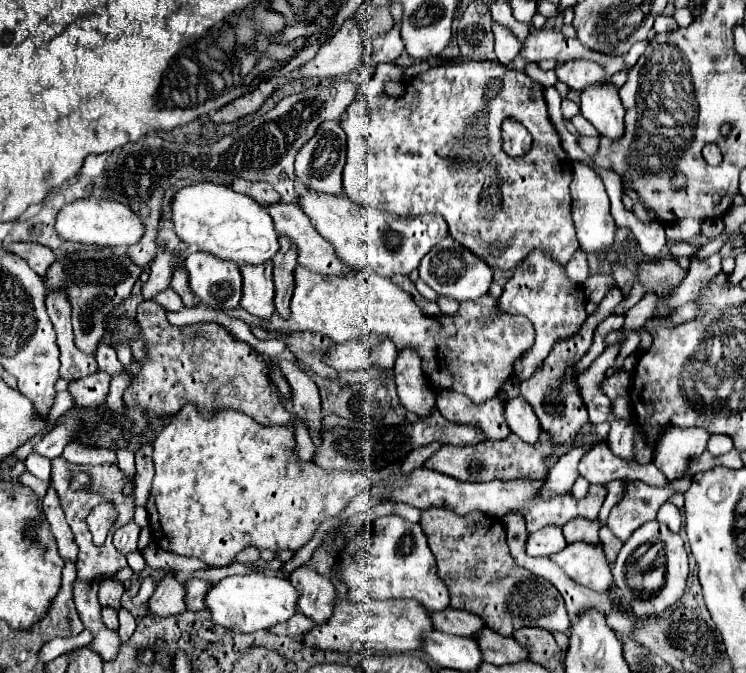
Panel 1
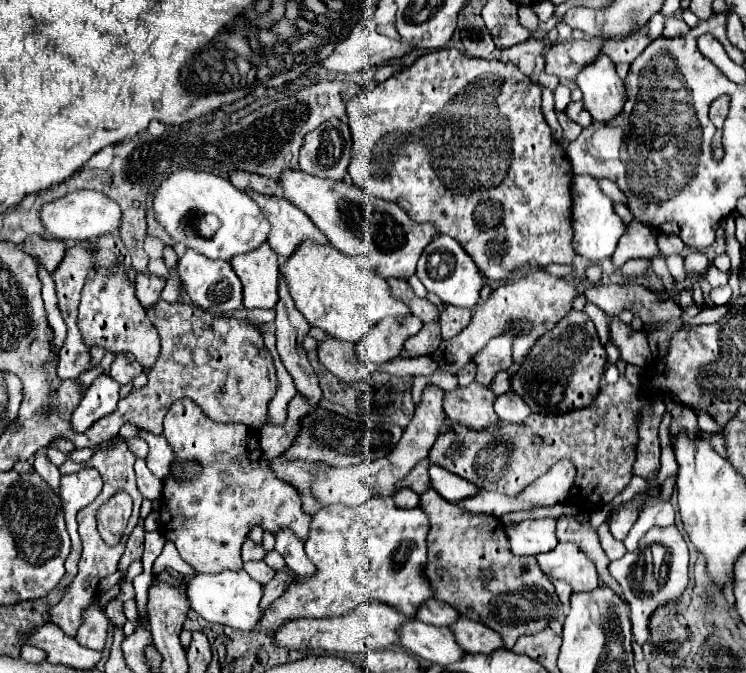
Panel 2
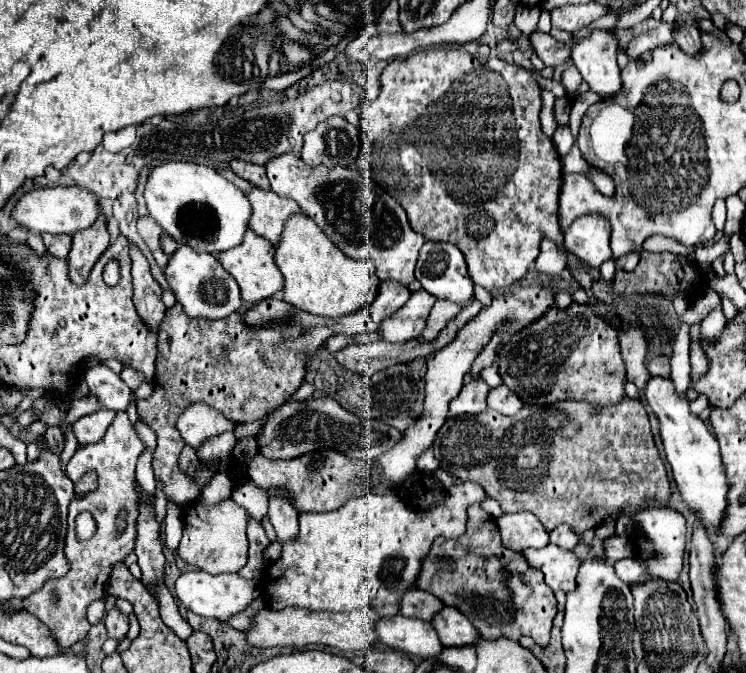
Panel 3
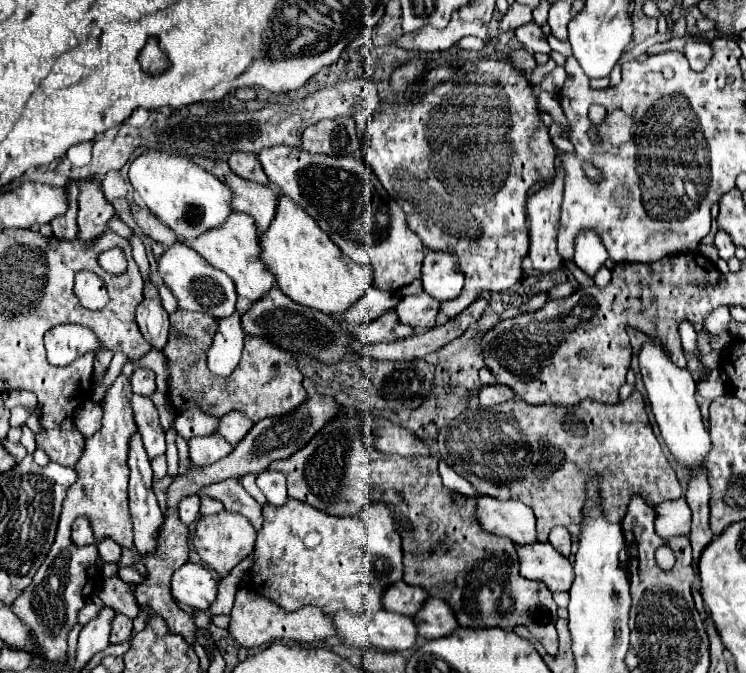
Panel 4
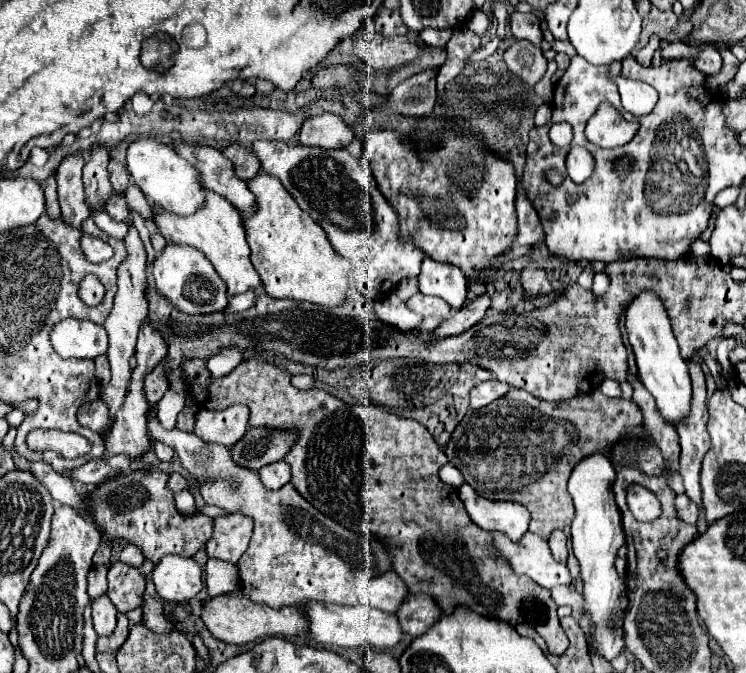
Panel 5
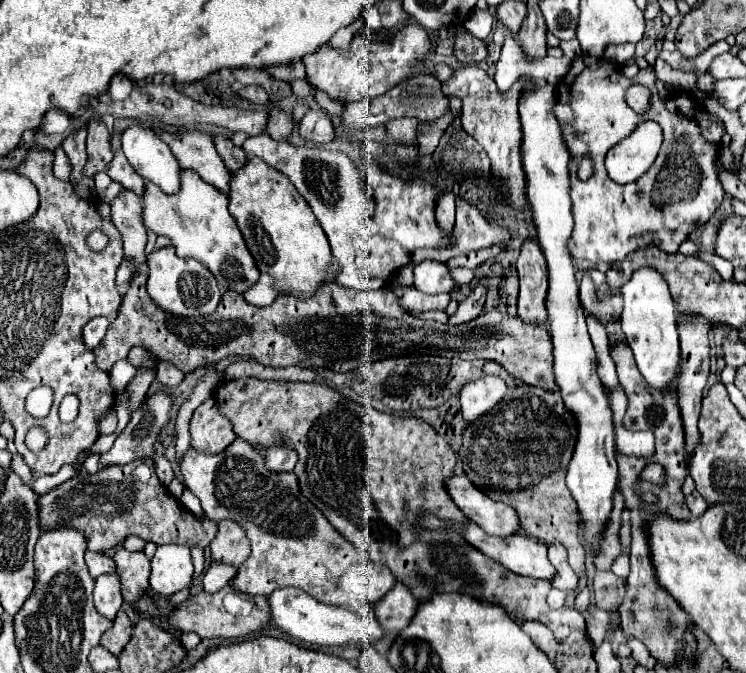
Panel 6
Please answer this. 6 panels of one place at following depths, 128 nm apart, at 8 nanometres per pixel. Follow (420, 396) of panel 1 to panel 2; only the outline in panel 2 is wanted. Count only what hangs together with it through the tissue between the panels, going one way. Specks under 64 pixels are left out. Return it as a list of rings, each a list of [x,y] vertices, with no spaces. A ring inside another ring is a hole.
[[[432,320],[432,322],[426,322],[416,336],[406,340],[404,350],[408,352],[408,356],[432,354],[438,348],[440,340],[442,340],[442,336],[440,336],[440,320]]]

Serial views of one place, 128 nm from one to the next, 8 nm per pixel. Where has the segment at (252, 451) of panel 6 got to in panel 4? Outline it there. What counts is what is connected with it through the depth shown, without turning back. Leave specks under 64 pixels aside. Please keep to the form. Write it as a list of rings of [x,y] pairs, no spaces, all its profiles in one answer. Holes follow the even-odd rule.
[[[132,396],[132,409],[136,426],[142,434],[142,442],[150,460],[158,454],[164,454],[164,428],[158,420],[158,410],[150,398]],[[216,434],[202,436],[202,438],[190,438],[188,448],[190,448],[192,464],[196,464],[196,466],[210,466],[210,464],[226,458],[232,452],[232,446]],[[209,497],[201,498],[200,514],[202,514],[202,516],[218,514],[218,512],[222,512],[222,510],[224,510],[222,502],[218,502],[218,500],[211,499]],[[288,498],[282,506],[270,502],[262,506],[262,516],[264,524],[252,552],[252,586],[286,612],[302,606],[318,606],[324,614],[342,608],[356,614],[376,612],[382,608],[382,590],[402,578],[402,540],[394,530],[396,516],[382,502],[368,504],[360,516],[338,518]]]

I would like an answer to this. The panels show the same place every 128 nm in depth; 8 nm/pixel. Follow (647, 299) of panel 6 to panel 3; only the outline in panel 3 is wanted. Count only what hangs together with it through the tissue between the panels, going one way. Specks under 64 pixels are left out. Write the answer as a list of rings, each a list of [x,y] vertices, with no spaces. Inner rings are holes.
[[[652,376],[646,384],[646,400],[648,406],[654,410],[660,422],[660,436],[664,442],[666,458],[672,466],[674,480],[682,492],[682,498],[692,508],[692,512],[702,520],[702,524],[718,526],[724,518],[726,508],[726,492],[728,482],[724,476],[724,466],[720,460],[720,450],[714,434],[706,428],[706,424],[690,410],[688,396],[678,396],[674,382],[670,378]]]

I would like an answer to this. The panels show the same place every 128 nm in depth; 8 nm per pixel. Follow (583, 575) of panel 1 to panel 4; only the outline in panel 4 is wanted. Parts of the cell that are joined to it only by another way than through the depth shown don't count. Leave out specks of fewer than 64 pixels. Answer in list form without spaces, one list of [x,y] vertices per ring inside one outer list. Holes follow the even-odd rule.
[[[532,542],[518,546],[520,574],[530,580],[544,582],[550,592],[570,590],[574,580],[574,570],[568,558],[560,556],[550,542]]]

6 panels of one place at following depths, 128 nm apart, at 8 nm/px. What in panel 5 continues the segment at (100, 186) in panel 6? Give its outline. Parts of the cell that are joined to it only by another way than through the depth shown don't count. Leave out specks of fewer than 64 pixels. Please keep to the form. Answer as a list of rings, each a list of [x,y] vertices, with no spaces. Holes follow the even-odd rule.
[[[112,192],[110,198],[104,202],[104,208],[106,208],[106,212],[108,212],[114,220],[118,220],[118,222],[126,220],[128,214],[130,214],[130,208],[128,208],[128,204],[126,204],[126,198],[124,198],[120,192]]]

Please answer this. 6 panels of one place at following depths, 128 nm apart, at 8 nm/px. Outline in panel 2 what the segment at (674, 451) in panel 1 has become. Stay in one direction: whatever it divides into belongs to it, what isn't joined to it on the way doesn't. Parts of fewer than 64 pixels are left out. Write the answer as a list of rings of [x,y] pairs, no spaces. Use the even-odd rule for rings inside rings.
[[[676,406],[672,410],[672,416],[674,416],[674,420],[672,420],[672,426],[670,426],[670,434],[676,432],[676,428],[688,428],[692,432],[692,436],[698,436],[700,428],[696,424],[696,412],[692,408]]]

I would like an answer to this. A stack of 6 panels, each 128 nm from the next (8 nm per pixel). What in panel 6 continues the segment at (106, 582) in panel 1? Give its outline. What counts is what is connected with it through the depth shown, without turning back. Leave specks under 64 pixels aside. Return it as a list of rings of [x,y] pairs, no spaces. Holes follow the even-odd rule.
[[[120,610],[120,612],[116,614],[116,618],[114,618],[114,626],[112,626],[108,632],[104,632],[100,644],[102,644],[106,650],[110,650],[112,654],[120,656],[120,652],[124,650],[124,646],[128,644],[130,638],[132,638],[132,624],[130,624],[126,612]]]

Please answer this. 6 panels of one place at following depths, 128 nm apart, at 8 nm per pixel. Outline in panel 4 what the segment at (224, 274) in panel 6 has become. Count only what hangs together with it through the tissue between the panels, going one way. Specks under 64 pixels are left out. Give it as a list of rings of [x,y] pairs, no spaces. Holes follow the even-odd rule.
[[[232,210],[230,216],[218,228],[210,228],[204,234],[200,234],[198,238],[184,238],[182,242],[186,246],[194,248],[214,268],[226,272],[230,276],[230,280],[234,282],[236,292],[238,292],[240,298],[248,298],[250,302],[254,302],[260,296],[264,296],[274,284],[274,276],[270,276],[270,272],[264,268],[264,264],[260,262],[260,256],[258,256],[260,250],[258,250],[256,224],[244,212]]]

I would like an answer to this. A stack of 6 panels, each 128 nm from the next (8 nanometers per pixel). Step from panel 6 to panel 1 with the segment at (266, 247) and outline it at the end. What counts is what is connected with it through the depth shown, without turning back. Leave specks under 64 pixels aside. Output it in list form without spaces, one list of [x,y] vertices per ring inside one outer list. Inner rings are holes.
[[[298,266],[294,272],[294,296],[290,302],[292,318],[284,320],[272,315],[266,323],[266,330],[310,330],[330,336],[334,342],[348,342],[354,338],[364,338],[374,334],[386,334],[398,344],[398,350],[412,346],[422,356],[422,370],[428,382],[438,390],[456,390],[464,392],[472,402],[484,402],[498,394],[502,384],[512,376],[512,364],[534,344],[534,326],[524,316],[512,316],[496,308],[496,300],[482,296],[480,300],[460,302],[460,312],[456,316],[434,316],[428,318],[420,312],[414,300],[400,290],[390,278],[384,278],[372,270],[352,270],[342,276],[322,276],[304,266]]]

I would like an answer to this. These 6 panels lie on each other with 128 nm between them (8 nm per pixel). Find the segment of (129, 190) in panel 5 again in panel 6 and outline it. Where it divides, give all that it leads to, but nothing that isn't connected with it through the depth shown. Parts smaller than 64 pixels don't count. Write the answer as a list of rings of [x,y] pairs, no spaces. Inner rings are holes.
[[[120,150],[115,152],[113,160],[105,171],[112,180],[120,182],[122,186],[130,188],[132,192],[136,192],[138,196],[144,190],[144,178],[136,176],[136,170],[130,168],[128,160],[124,158],[124,153]]]

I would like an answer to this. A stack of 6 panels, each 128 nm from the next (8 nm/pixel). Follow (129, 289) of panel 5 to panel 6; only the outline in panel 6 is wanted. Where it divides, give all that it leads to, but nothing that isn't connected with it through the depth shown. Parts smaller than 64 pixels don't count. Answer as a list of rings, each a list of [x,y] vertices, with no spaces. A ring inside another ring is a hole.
[[[122,188],[120,194],[110,202],[112,210],[112,222],[122,234],[124,240],[124,256],[134,258],[134,264],[140,264],[146,260],[144,246],[146,246],[146,228],[140,222],[140,196],[136,196],[132,190]]]

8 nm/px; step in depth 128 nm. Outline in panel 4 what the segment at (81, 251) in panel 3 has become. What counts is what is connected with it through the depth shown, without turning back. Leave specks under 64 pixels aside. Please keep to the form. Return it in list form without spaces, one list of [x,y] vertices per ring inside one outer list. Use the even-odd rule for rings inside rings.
[[[80,180],[80,196],[78,196],[78,236],[82,240],[94,240],[106,230],[106,222],[114,214],[114,206],[106,200],[100,184],[96,180]],[[78,272],[74,282],[74,294],[80,300],[80,304],[88,310],[100,310],[108,304],[108,292],[104,280],[96,276],[94,272]]]

